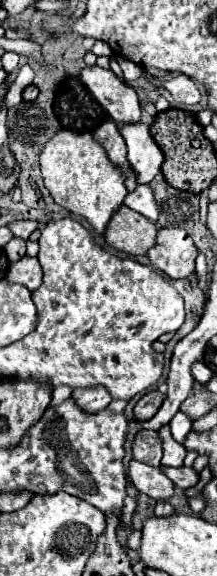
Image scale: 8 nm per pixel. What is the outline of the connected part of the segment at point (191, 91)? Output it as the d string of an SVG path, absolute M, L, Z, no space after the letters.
M176 74L172 80L164 82L164 86L178 104L198 104L200 102L198 86L194 84L192 78L184 74Z

